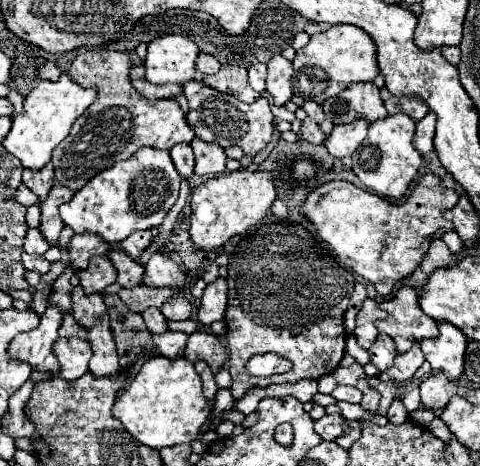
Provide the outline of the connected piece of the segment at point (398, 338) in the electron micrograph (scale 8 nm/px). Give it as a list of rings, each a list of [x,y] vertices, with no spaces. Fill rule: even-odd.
[[[401,287],[393,299],[379,303],[379,307],[387,311],[387,317],[375,321],[375,327],[395,341],[397,353],[405,353],[421,339],[437,335],[439,323],[423,313],[419,293],[413,287]]]

